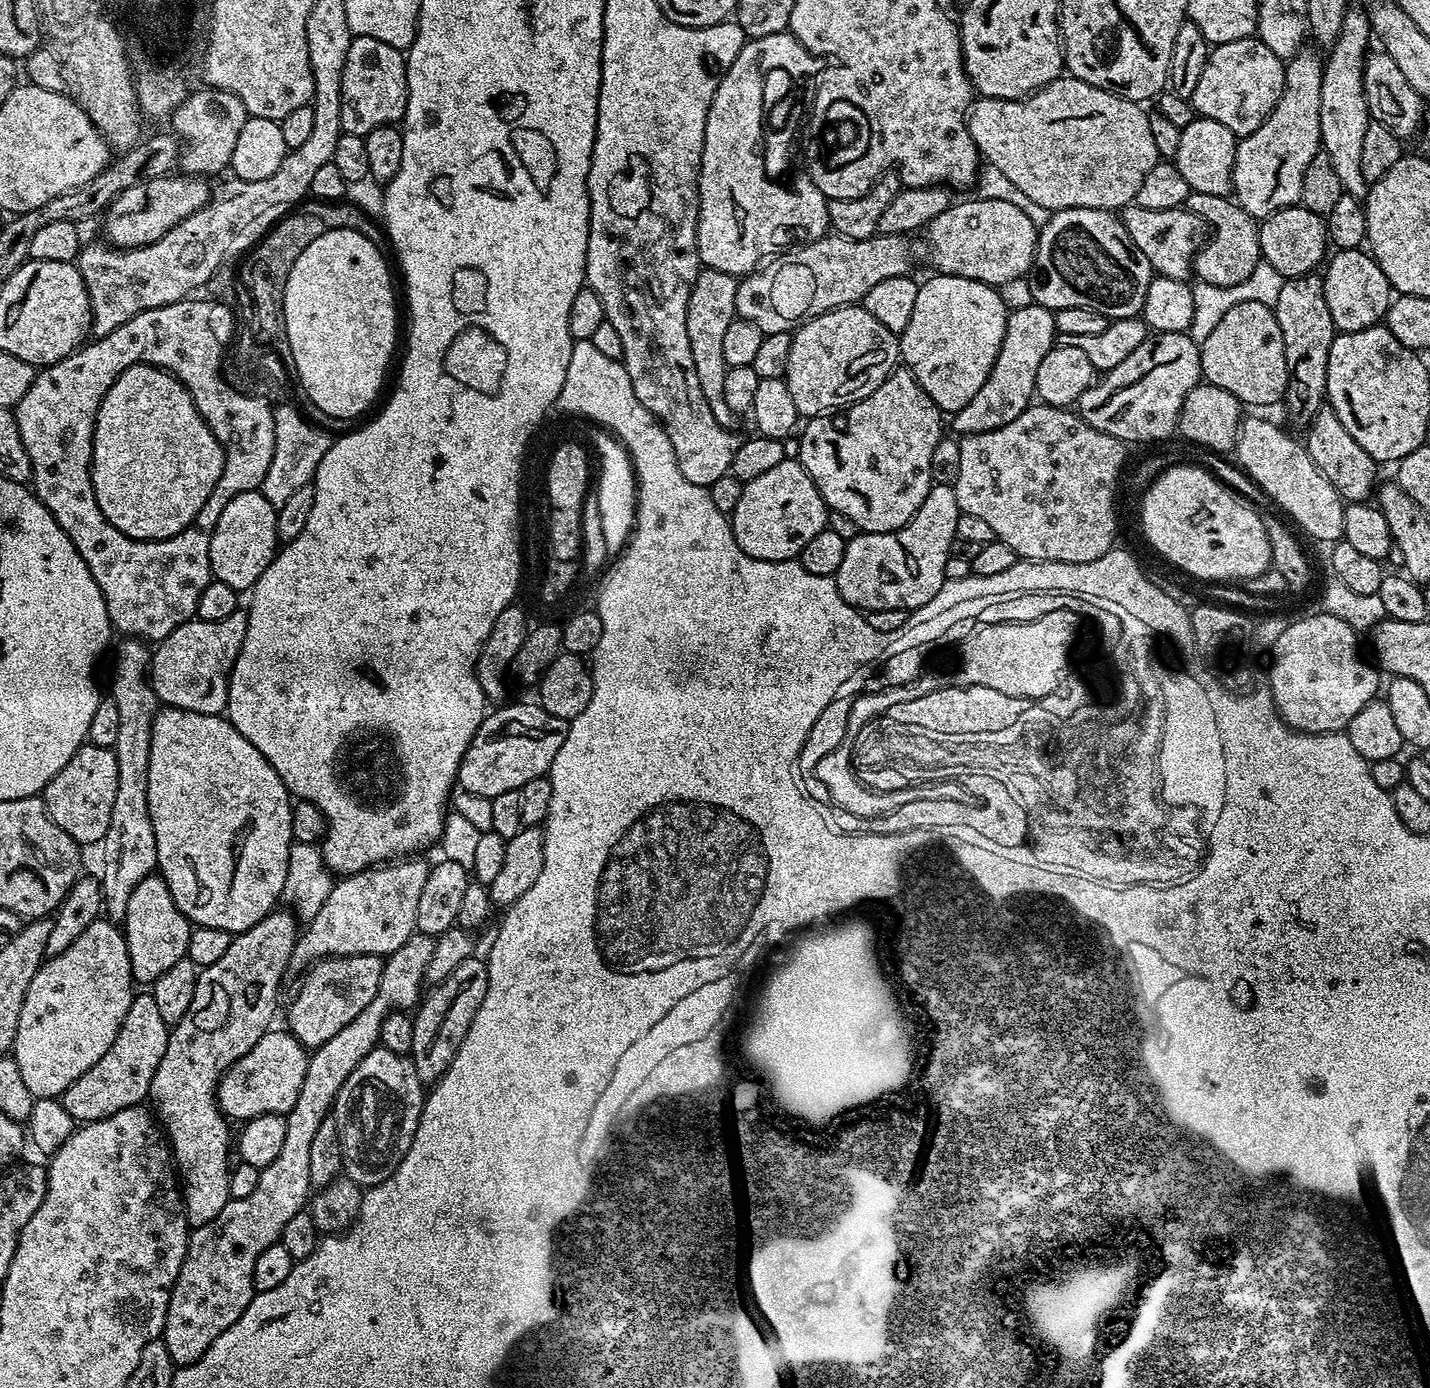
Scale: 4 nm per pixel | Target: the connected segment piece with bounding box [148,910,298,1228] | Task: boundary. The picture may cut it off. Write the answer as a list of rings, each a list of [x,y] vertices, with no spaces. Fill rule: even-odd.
[[[273,910],[269,916],[262,918],[262,922],[250,926],[250,930],[235,933],[230,942],[230,950],[226,950],[226,954],[222,954],[222,958],[218,958],[214,966],[201,971],[194,986],[194,1002],[190,1002],[190,1010],[186,1010],[184,1017],[169,1031],[166,1054],[162,1054],[162,1062],[158,1062],[158,1070],[154,1070],[154,1078],[150,1082],[148,1100],[171,1147],[178,1176],[182,1181],[184,1213],[187,1214],[192,1228],[218,1218],[222,1206],[226,1206],[230,1199],[230,1124],[216,1102],[216,1088],[224,1077],[224,1071],[236,1064],[238,1058],[254,1050],[258,1038],[262,1038],[273,1027],[276,995],[280,992],[280,975],[289,971],[298,935],[297,917],[291,911],[280,911]]]

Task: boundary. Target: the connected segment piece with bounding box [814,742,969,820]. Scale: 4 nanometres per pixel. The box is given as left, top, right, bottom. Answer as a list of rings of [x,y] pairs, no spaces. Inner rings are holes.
[[[848,742],[842,743],[832,754],[828,754],[826,758],[822,759],[822,762],[818,763],[814,775],[818,781],[826,786],[831,803],[835,807],[849,811],[855,816],[861,816],[869,820],[875,816],[885,816],[902,806],[910,806],[910,802],[918,802],[919,800],[925,800],[926,802],[969,800],[968,794],[964,792],[962,785],[957,786],[957,784],[950,783],[935,785],[930,783],[929,780],[909,783],[907,788],[900,790],[891,790],[885,793],[876,792],[874,789],[868,788],[856,776],[853,761],[853,745]]]

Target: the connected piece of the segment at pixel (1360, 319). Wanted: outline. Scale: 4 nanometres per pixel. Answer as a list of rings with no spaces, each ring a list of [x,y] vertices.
[[[1341,248],[1335,255],[1327,261],[1322,279],[1326,306],[1330,306],[1330,318],[1337,333],[1377,327],[1387,317],[1388,307],[1394,299],[1386,274],[1382,274],[1374,257],[1360,248]]]

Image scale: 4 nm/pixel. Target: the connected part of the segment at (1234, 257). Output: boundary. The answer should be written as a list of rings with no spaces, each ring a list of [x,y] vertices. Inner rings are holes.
[[[1191,191],[1184,206],[1189,212],[1203,218],[1211,228],[1211,236],[1213,232],[1212,240],[1210,236],[1196,254],[1193,264],[1195,277],[1201,282],[1220,287],[1244,282],[1262,260],[1260,228],[1256,217],[1243,212],[1240,205],[1228,196],[1216,194],[1198,194]]]

